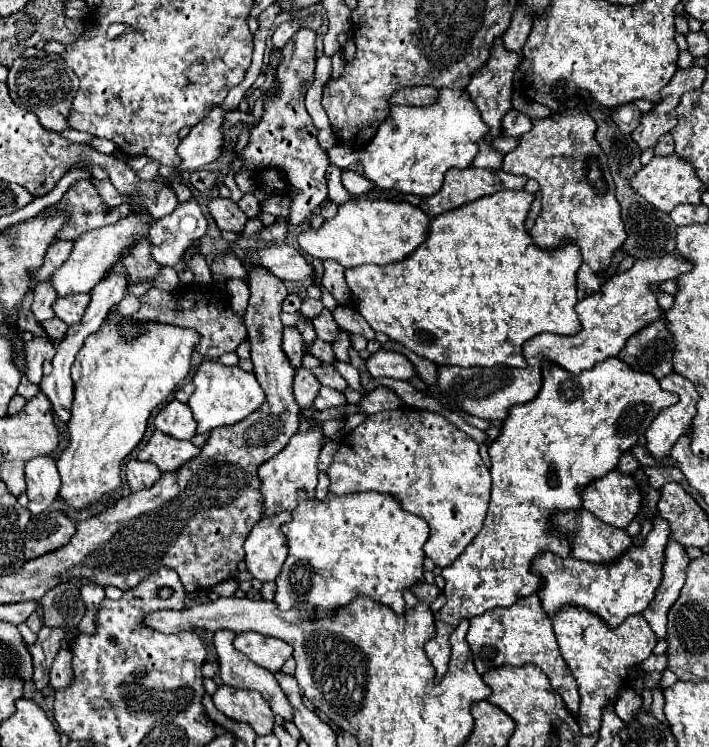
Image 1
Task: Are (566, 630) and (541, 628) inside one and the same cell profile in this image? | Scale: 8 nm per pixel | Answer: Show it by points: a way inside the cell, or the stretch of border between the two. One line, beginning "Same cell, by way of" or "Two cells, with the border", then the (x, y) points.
Two cells, with the border (551, 618), (560, 653), (568, 664), (578, 686), (580, 694), (579, 709)

